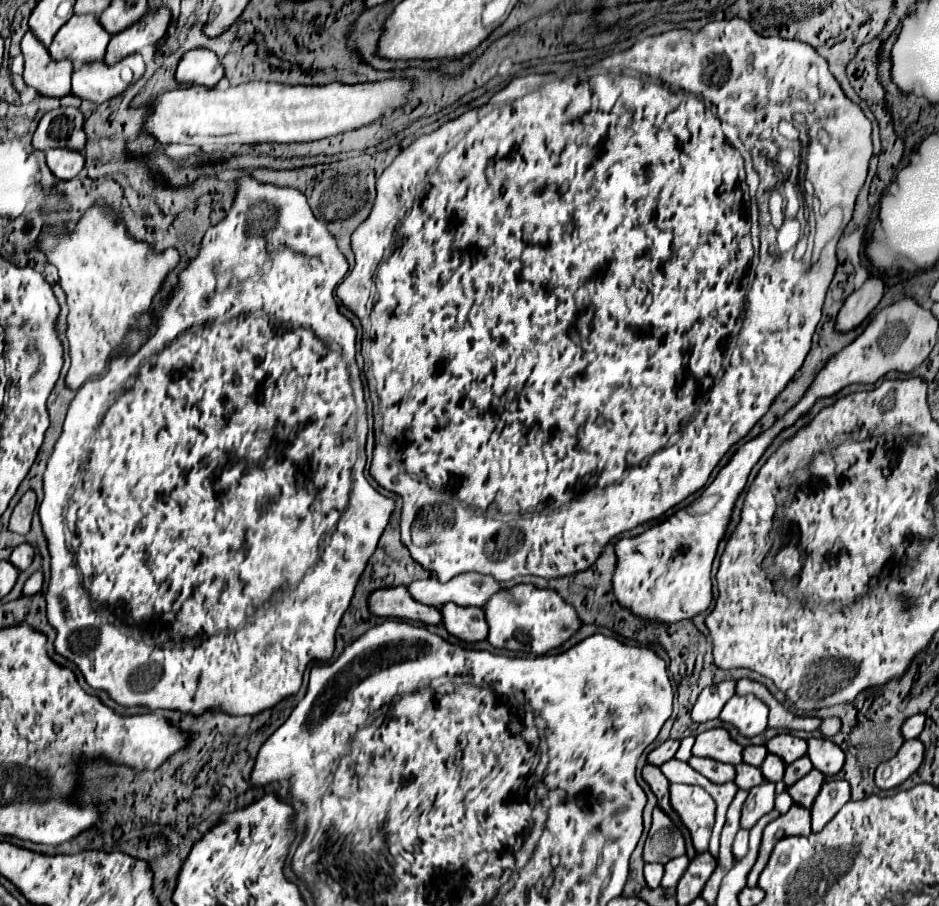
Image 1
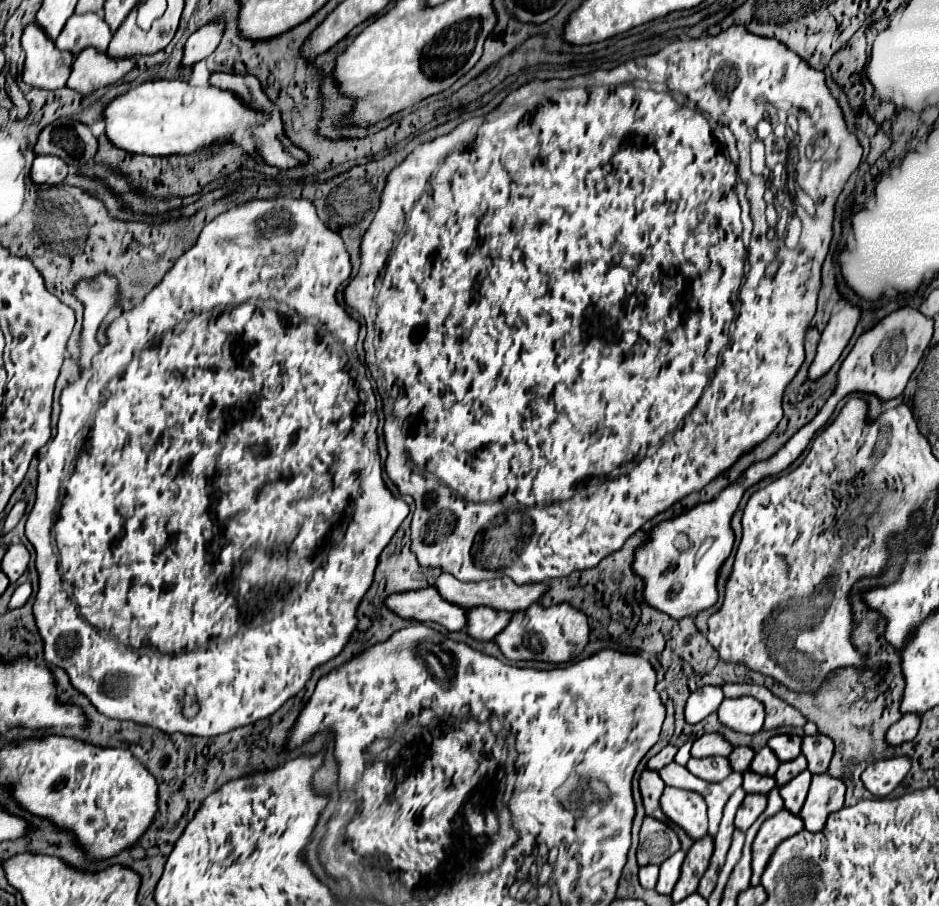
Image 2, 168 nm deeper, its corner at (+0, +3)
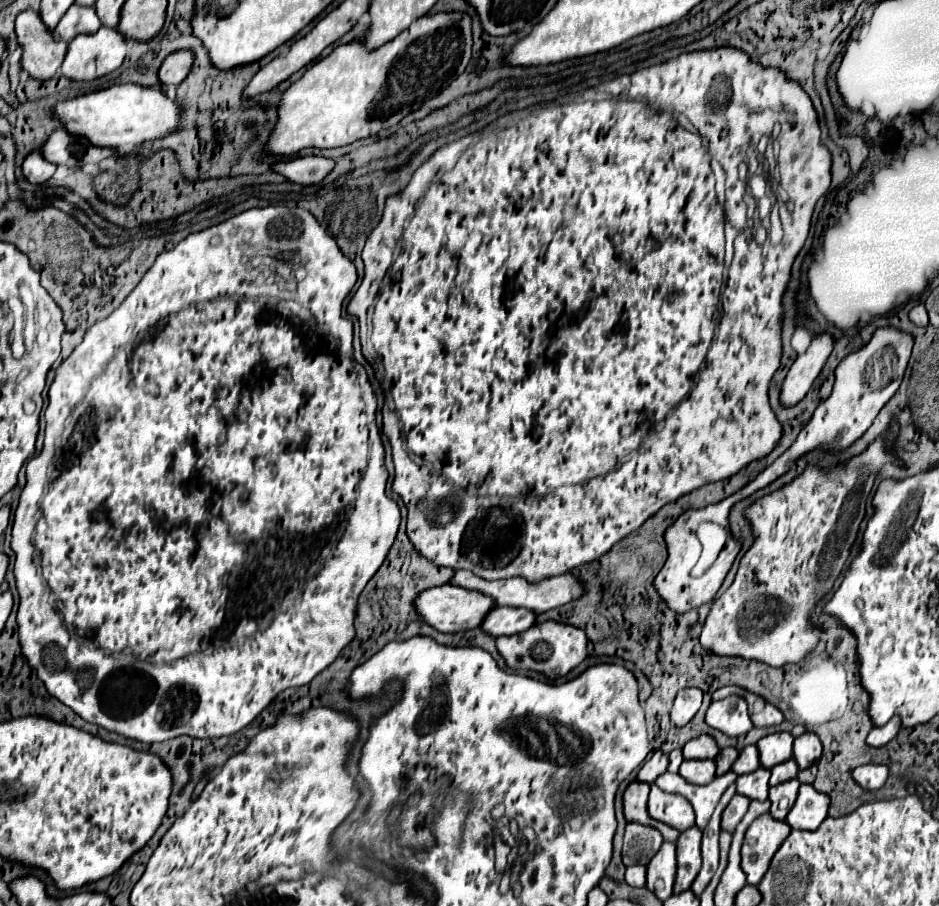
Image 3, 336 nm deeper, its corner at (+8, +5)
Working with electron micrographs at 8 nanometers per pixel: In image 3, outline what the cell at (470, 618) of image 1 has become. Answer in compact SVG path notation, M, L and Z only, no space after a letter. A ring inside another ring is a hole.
M498 607L488 613L488 617L482 623L482 629L494 637L500 637L500 635L524 633L534 623L536 623L536 613L532 613L530 609Z

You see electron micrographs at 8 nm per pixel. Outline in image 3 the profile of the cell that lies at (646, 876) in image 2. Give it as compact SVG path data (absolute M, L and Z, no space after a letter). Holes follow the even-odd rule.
M636 865L626 869L626 883L632 887L644 887L646 885L646 867Z

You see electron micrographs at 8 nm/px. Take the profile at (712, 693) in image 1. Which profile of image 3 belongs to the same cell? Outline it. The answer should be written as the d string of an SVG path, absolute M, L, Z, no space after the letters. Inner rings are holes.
M684 689L674 699L674 709L670 709L670 721L676 727L686 725L702 705L702 691L700 689Z

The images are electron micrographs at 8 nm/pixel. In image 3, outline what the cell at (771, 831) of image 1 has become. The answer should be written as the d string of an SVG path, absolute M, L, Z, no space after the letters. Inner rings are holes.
M770 813L758 817L744 835L742 843L742 871L748 877L748 885L758 885L768 871L770 859L790 833L788 823L776 821Z

